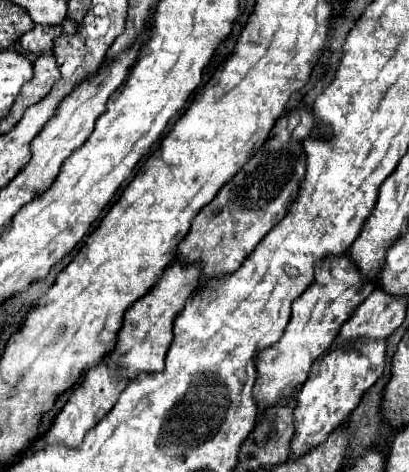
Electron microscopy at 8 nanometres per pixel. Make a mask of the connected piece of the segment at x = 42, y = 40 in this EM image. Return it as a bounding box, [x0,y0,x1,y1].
[21,25,53,53]

